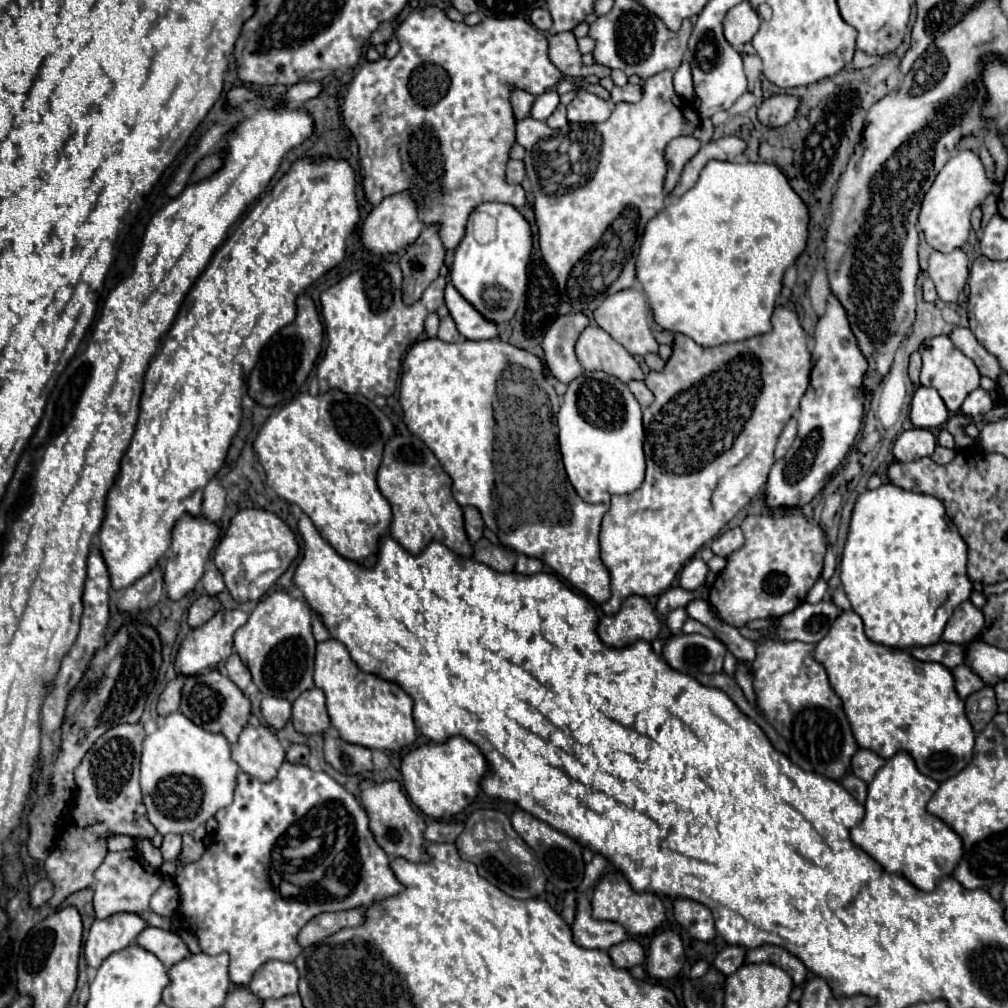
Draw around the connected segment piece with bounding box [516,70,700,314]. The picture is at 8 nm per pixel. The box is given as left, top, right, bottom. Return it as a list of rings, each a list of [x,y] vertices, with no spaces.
[[[662,70],[644,80],[642,100],[636,104],[616,104],[610,118],[600,124],[570,124],[562,130],[554,130],[534,118],[524,118],[516,124],[516,142],[526,148],[524,166],[534,192],[540,252],[558,282],[558,290],[562,290],[562,298],[578,312],[590,314],[606,296],[634,286],[634,262],[642,230],[666,204],[664,148],[672,138],[692,134],[700,124],[698,112],[674,92],[672,76],[672,70]]]

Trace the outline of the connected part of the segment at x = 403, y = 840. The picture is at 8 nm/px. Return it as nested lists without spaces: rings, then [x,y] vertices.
[[[362,780],[358,784],[360,788],[360,802],[368,814],[368,826],[370,832],[376,840],[376,844],[388,854],[388,858],[392,856],[402,856],[410,862],[424,862],[430,856],[426,854],[426,840],[424,840],[424,820],[420,814],[416,814],[406,798],[406,794],[400,788],[400,782],[396,780],[386,780],[386,782],[372,782],[372,780]]]

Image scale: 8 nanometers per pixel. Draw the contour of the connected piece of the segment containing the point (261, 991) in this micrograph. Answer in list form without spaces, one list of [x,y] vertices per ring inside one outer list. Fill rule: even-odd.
[[[280,960],[266,962],[256,970],[248,988],[260,1000],[296,994],[298,992],[298,970],[294,964],[288,964],[288,962],[280,962]]]

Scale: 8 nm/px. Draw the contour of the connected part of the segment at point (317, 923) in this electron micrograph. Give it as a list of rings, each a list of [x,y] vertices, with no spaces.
[[[344,910],[344,912],[326,912],[314,916],[300,932],[298,932],[298,944],[302,948],[312,946],[314,942],[320,942],[322,938],[328,938],[330,934],[338,932],[340,928],[348,926],[360,926],[364,922],[364,910]]]

